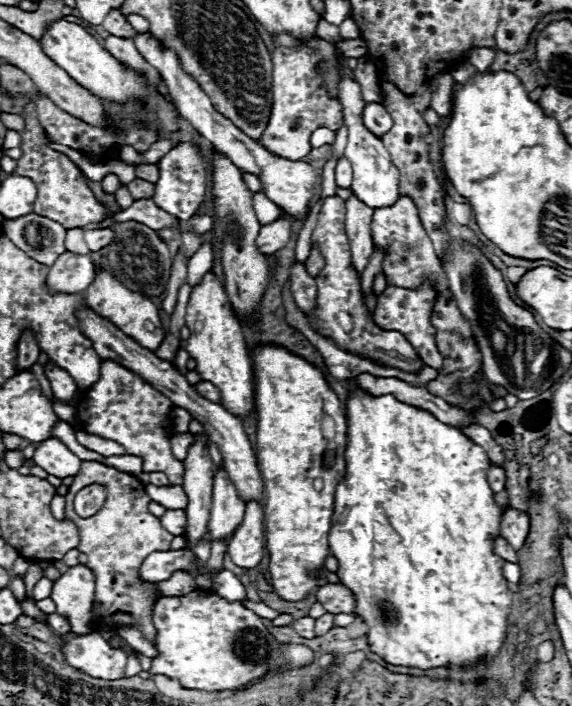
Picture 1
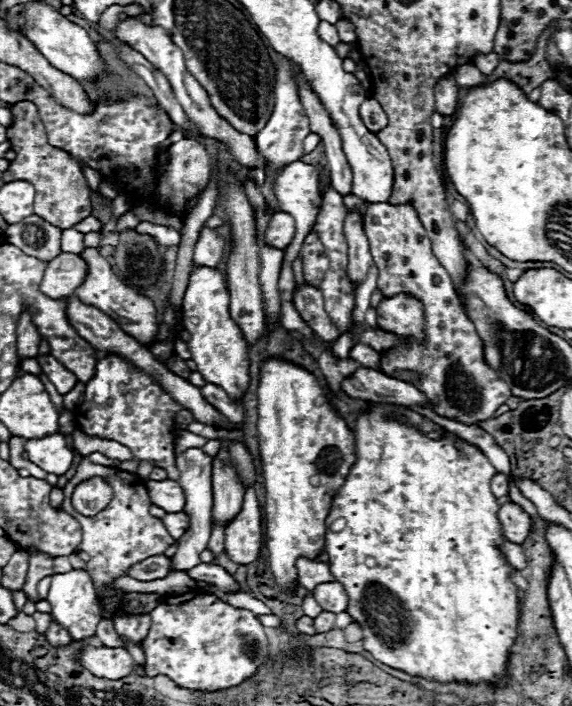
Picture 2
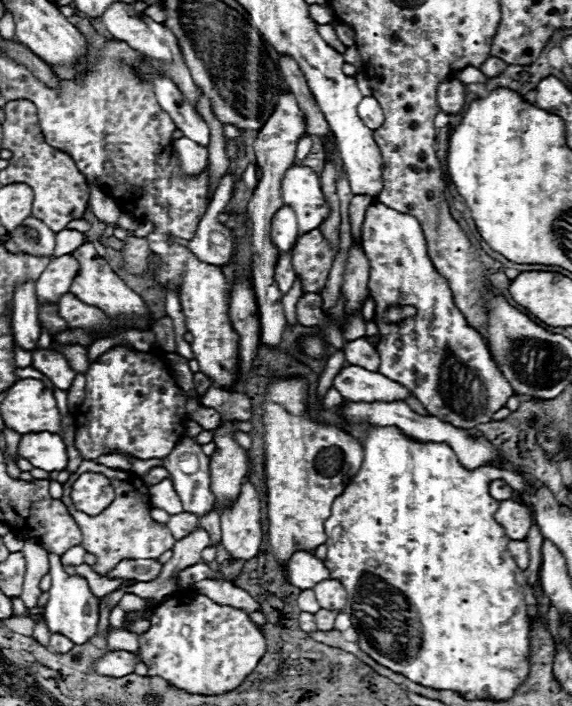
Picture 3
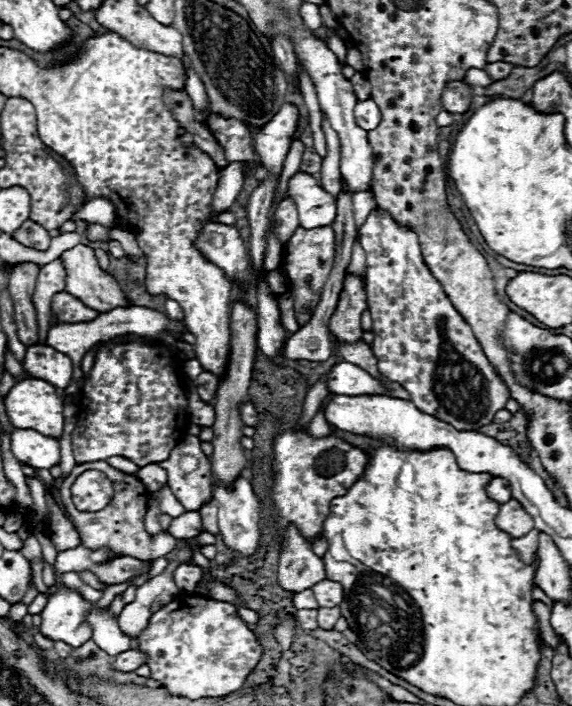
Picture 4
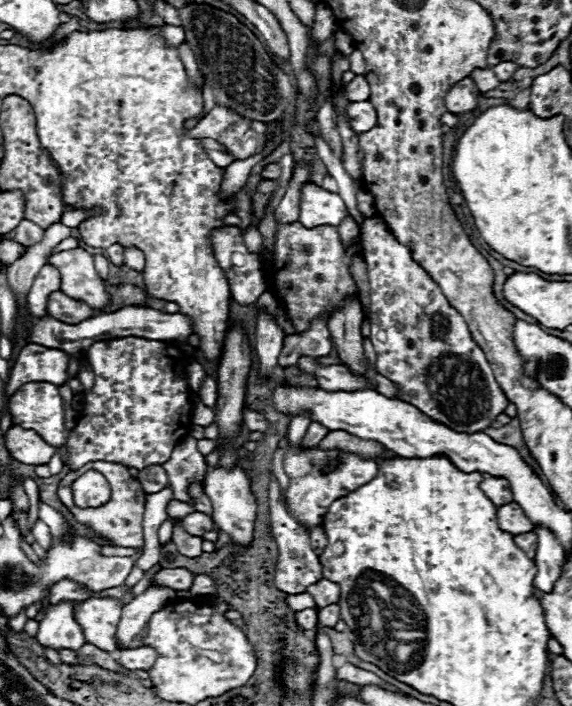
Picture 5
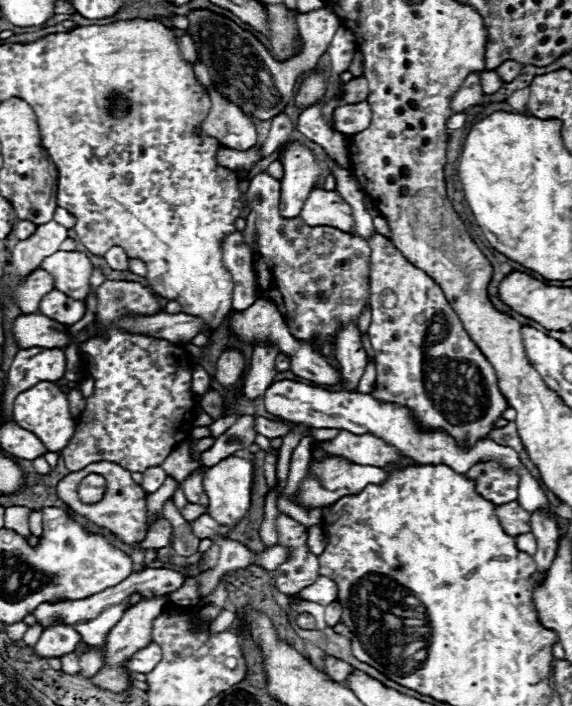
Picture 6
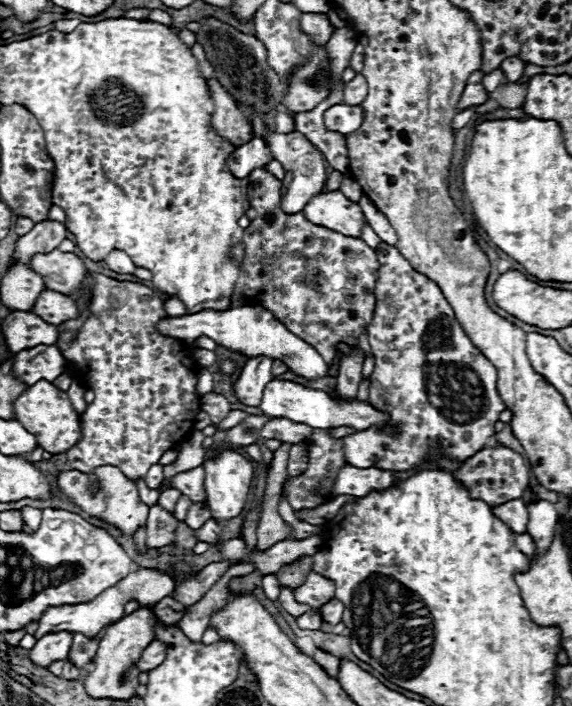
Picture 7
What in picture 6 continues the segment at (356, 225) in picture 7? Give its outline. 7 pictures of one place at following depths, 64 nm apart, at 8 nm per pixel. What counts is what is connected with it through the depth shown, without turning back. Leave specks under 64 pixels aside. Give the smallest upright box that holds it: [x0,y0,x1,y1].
[299,188,356,232]

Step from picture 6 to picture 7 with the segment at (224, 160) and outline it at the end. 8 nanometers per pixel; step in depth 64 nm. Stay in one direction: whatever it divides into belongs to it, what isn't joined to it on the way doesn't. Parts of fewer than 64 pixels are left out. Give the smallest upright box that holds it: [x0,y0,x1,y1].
[228,138,272,178]

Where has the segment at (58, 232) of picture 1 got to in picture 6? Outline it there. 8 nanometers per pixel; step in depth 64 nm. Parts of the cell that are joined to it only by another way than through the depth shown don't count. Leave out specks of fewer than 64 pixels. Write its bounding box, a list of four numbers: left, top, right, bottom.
[16,220,36,240]

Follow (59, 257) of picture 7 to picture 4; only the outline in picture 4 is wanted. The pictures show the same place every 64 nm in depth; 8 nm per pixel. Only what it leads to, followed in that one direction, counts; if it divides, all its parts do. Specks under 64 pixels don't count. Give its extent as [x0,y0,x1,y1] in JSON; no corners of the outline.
[60,244,130,312]

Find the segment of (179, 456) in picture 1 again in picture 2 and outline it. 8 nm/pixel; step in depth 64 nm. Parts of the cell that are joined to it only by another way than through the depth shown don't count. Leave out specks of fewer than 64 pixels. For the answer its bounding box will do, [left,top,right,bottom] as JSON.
[174,430,208,452]

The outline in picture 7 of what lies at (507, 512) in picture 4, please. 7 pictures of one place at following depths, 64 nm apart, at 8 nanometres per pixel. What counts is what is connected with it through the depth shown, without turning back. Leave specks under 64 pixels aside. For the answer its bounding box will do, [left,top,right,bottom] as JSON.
[492,500,528,534]

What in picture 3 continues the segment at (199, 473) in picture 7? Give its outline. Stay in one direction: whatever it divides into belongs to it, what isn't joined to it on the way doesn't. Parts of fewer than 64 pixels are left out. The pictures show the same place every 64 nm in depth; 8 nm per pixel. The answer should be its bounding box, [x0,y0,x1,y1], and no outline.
[202,510,222,546]

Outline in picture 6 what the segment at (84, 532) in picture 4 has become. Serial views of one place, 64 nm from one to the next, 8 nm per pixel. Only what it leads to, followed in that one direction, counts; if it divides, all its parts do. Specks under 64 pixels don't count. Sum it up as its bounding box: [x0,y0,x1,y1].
[58,464,146,544]

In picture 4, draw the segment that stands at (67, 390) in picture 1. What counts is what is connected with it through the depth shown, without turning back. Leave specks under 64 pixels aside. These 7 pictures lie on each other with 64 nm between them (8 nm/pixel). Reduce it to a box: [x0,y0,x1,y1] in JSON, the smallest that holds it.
[22,346,72,388]

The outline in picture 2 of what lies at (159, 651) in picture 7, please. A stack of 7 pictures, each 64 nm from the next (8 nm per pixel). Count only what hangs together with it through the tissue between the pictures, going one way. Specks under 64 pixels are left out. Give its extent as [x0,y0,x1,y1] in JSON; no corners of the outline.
[80,642,132,680]

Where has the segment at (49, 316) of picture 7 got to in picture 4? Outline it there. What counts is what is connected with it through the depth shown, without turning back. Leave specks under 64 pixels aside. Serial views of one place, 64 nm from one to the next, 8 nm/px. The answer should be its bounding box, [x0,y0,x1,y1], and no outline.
[52,292,100,324]

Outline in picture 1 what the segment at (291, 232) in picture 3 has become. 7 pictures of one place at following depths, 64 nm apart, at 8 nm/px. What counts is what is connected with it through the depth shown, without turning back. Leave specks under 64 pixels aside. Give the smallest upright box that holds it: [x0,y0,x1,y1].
[256,218,290,254]

